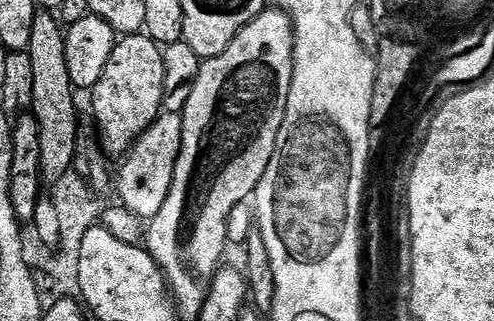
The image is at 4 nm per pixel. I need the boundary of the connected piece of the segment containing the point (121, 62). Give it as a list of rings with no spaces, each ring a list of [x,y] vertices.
[[[145,32],[119,37],[104,68],[104,76],[100,76],[92,91],[94,118],[98,121],[101,145],[105,151],[109,155],[125,155],[146,133],[146,129],[158,121],[164,110],[166,95],[166,55],[163,47],[153,42]]]

